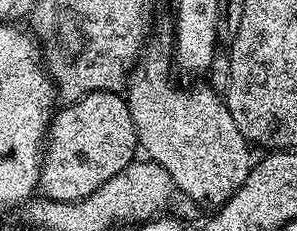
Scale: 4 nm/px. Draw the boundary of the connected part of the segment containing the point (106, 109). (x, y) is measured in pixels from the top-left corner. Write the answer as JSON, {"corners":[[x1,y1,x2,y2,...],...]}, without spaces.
{"corners":[[116,92,87,94,82,100,67,103,60,109,53,113,52,122,48,126,48,137,40,163,39,189,43,197,55,202,77,202,88,198,90,192,98,192,98,188,102,188,102,184,106,184,110,176,118,176,122,168,133,162,138,154,136,129,127,101]]}

